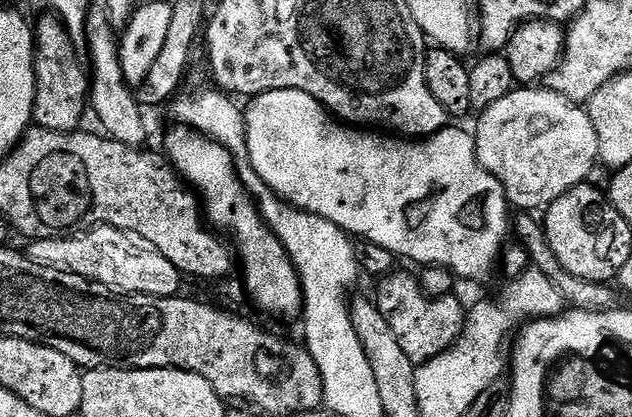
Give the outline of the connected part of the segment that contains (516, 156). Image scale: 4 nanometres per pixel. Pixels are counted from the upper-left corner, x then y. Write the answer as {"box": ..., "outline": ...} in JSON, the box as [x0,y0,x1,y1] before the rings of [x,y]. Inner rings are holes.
{"box":[474,86,598,210],"outline":[[[516,86],[506,98],[498,98],[494,106],[479,113],[480,121],[474,127],[476,157],[487,172],[494,174],[504,187],[508,203],[516,210],[537,210],[552,204],[562,194],[585,183],[598,168],[598,134],[594,134],[594,122],[590,122],[587,107],[577,101],[560,96],[544,86]]]}

